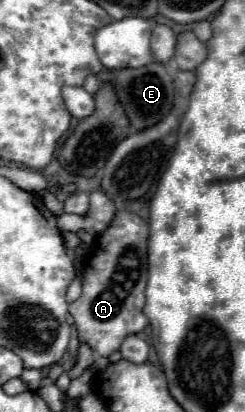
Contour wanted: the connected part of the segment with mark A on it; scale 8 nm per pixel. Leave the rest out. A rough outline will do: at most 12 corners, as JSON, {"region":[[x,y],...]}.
{"region":[[117,211],[69,305],[101,357],[141,333],[149,225]]}

